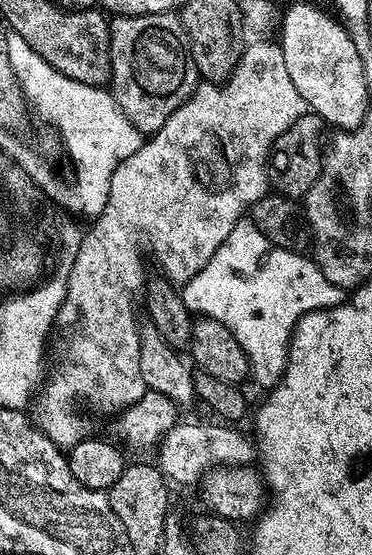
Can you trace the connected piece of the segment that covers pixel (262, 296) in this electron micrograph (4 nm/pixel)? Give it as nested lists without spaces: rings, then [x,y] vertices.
[[[242,221],[227,233],[227,241],[215,249],[215,257],[203,265],[195,277],[184,284],[181,291],[183,301],[191,313],[202,313],[206,318],[225,323],[227,329],[239,341],[249,359],[249,373],[261,389],[273,389],[282,382],[285,360],[290,350],[289,339],[295,325],[305,318],[309,311],[320,311],[323,307],[338,307],[346,302],[346,288],[335,285],[323,277],[316,263],[308,254],[290,251],[287,247],[276,247],[251,221]]]

